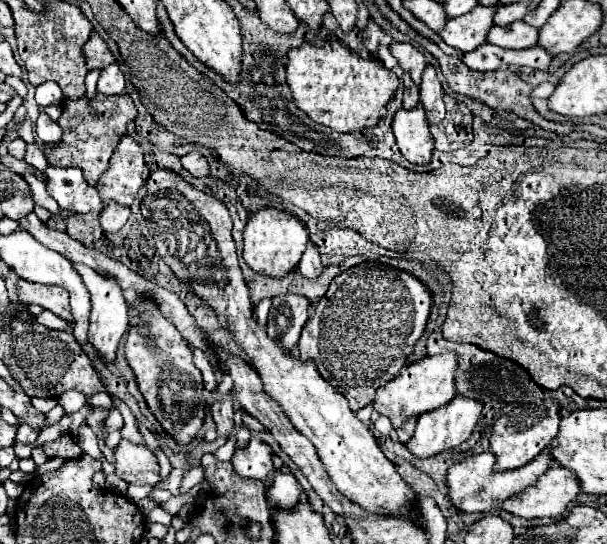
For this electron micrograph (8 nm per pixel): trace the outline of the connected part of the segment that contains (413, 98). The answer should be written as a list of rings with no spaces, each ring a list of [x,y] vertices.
[[[404,72],[402,76],[402,84],[404,84],[404,102],[402,102],[402,108],[406,110],[412,110],[420,104],[420,92],[418,92],[418,86],[410,80],[410,74]]]

